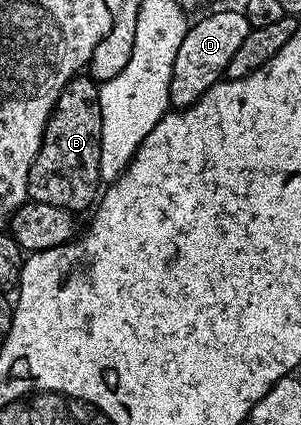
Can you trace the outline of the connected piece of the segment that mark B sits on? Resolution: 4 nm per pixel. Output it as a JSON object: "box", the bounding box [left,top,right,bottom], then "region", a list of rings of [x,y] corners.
{"box":[26,76,102,212],"region":[[[79,76],[70,79],[69,84],[60,92],[50,119],[46,121],[40,152],[28,176],[26,192],[33,201],[56,204],[56,208],[71,212],[89,211],[95,205],[100,194],[98,173],[102,123],[98,88],[99,83],[90,76]]]}

